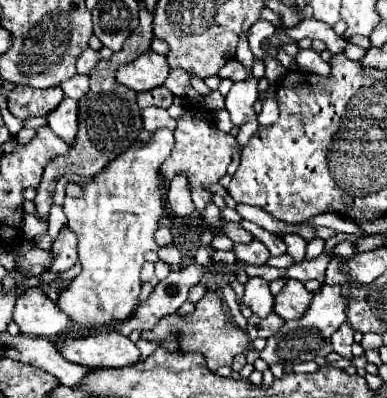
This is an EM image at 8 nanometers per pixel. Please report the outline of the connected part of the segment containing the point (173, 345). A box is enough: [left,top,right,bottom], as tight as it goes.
[142,290,284,372]

